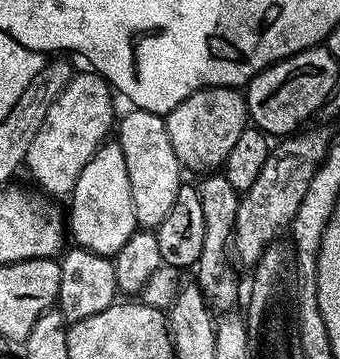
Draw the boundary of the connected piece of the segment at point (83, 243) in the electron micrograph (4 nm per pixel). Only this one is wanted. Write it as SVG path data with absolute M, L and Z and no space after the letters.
M107 141L100 146L75 181L68 203L68 231L71 240L73 237L73 242L81 249L114 258L139 228L126 159L118 141Z

